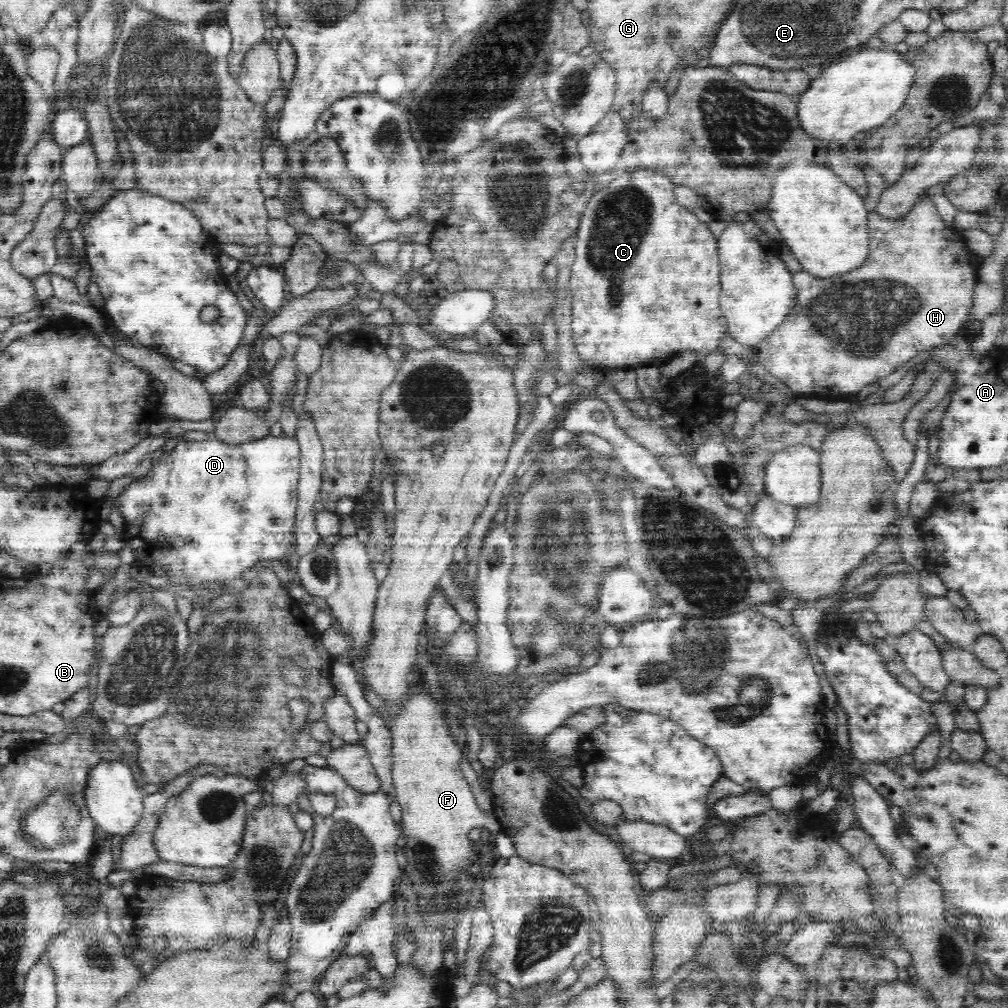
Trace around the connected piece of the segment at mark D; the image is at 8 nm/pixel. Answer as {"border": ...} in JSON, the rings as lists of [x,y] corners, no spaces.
{"border":[[[270,434],[260,438],[260,440],[248,441],[244,444],[228,444],[224,443],[214,436],[205,441],[180,441],[174,449],[163,453],[159,460],[154,462],[149,473],[142,478],[135,480],[126,490],[123,490],[118,496],[113,499],[110,495],[103,496],[108,504],[115,506],[120,514],[123,514],[126,526],[121,537],[126,542],[127,546],[132,548],[135,554],[134,566],[138,568],[147,568],[150,571],[150,566],[158,566],[162,570],[162,577],[173,576],[182,578],[194,586],[208,586],[212,582],[218,580],[236,580],[242,578],[242,572],[252,568],[256,562],[262,560],[282,560],[284,554],[292,553],[294,542],[294,525],[295,514],[298,504],[298,483],[300,476],[300,449],[297,438],[290,438],[283,434],[279,437],[274,437]]]}

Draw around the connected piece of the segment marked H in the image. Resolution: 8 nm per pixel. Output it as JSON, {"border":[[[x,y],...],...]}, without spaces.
{"border":[[[921,195],[912,206],[912,210],[904,218],[898,220],[882,218],[876,212],[869,213],[867,226],[870,232],[870,247],[867,259],[858,268],[830,278],[816,277],[804,270],[793,273],[793,287],[795,288],[796,297],[791,311],[785,321],[768,338],[764,338],[762,342],[759,342],[754,347],[757,362],[764,366],[768,373],[779,381],[779,384],[784,384],[785,388],[790,389],[792,393],[796,393],[799,396],[814,394],[814,396],[818,396],[818,399],[828,399],[834,398],[836,392],[838,394],[858,393],[866,386],[878,383],[880,379],[884,379],[896,372],[906,362],[916,358],[920,352],[924,352],[924,350],[930,351],[936,346],[948,344],[955,335],[959,334],[959,329],[967,320],[966,316],[972,306],[973,294],[977,285],[976,271],[981,259],[967,250],[957,231],[944,225],[944,221],[942,221],[942,217],[940,217],[940,213],[938,213],[936,205],[934,205],[934,201],[929,195]]]}

